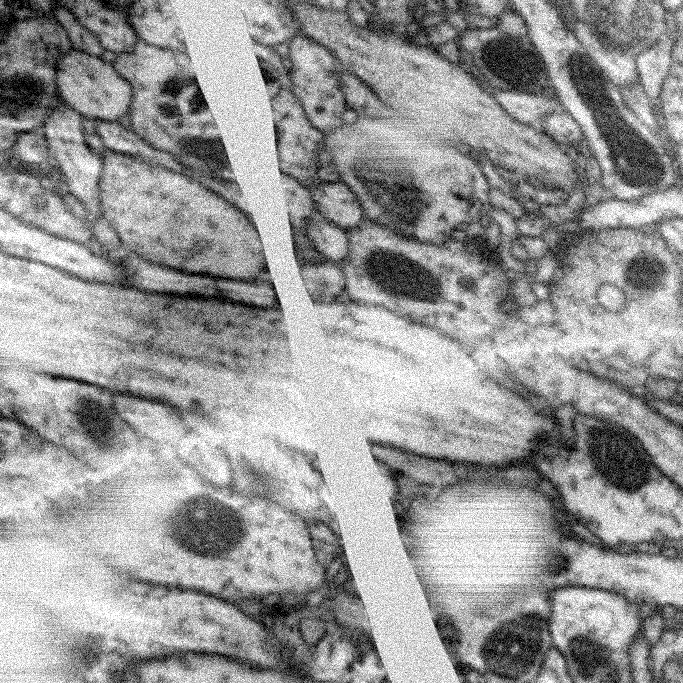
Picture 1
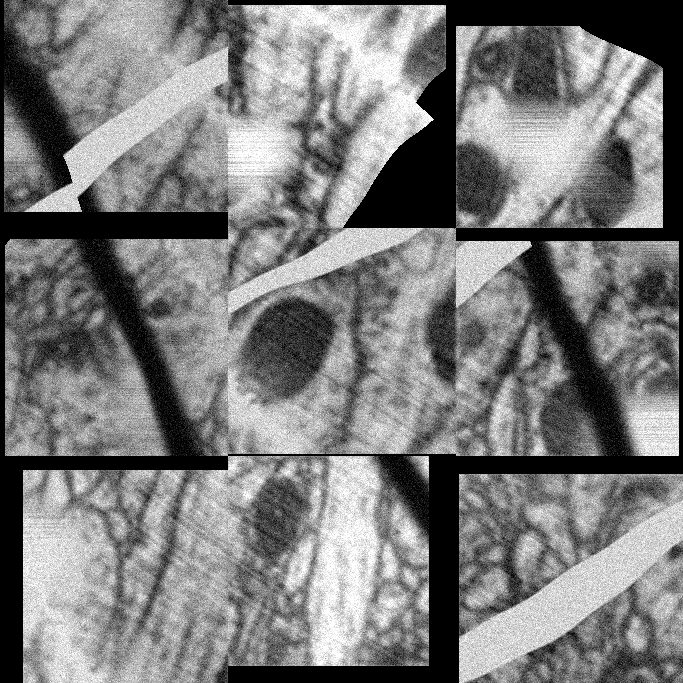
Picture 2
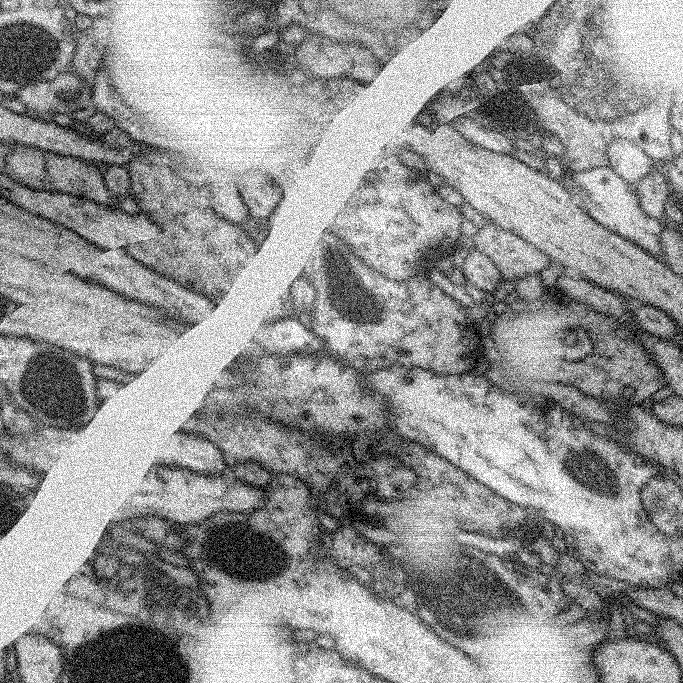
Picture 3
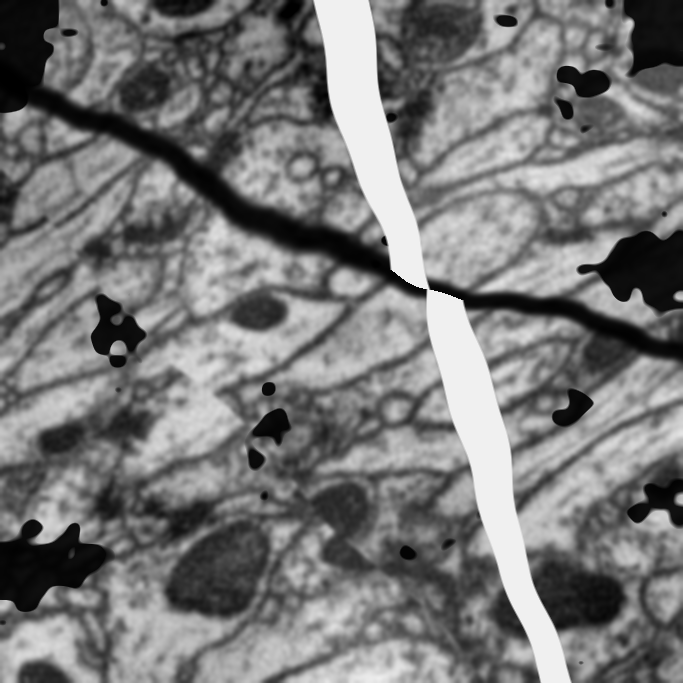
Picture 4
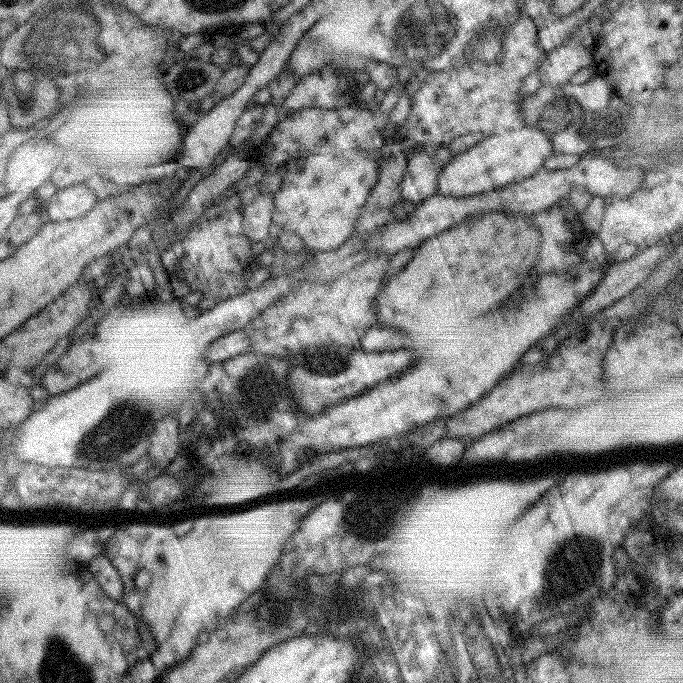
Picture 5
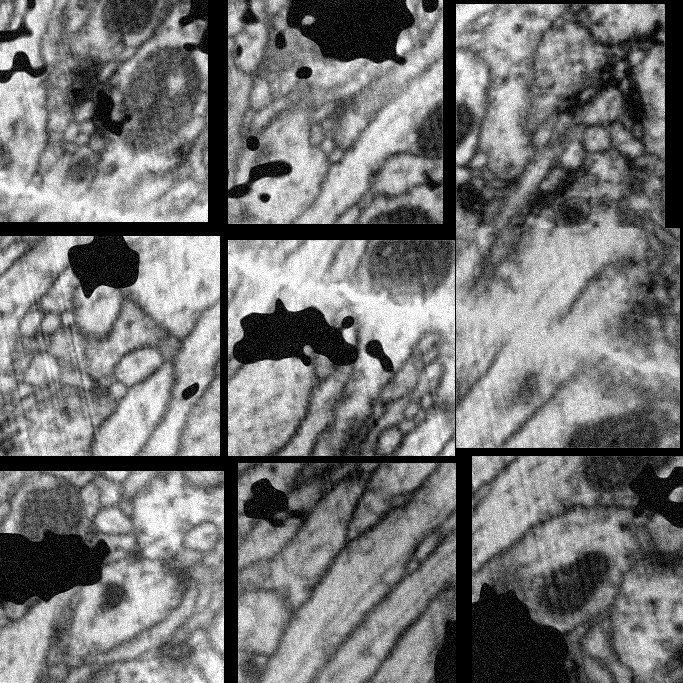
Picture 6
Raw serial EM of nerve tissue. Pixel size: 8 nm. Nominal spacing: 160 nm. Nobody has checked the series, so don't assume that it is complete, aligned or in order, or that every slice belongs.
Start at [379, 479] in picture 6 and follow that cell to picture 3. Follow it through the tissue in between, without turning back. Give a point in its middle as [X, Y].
[171, 448]

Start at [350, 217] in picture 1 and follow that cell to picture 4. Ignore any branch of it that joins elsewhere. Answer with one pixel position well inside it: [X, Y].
[348, 213]

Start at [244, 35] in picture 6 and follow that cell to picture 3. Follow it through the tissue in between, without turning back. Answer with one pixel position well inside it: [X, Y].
[675, 254]

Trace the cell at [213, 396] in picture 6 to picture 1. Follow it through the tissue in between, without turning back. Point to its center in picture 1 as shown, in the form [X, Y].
[174, 220]

